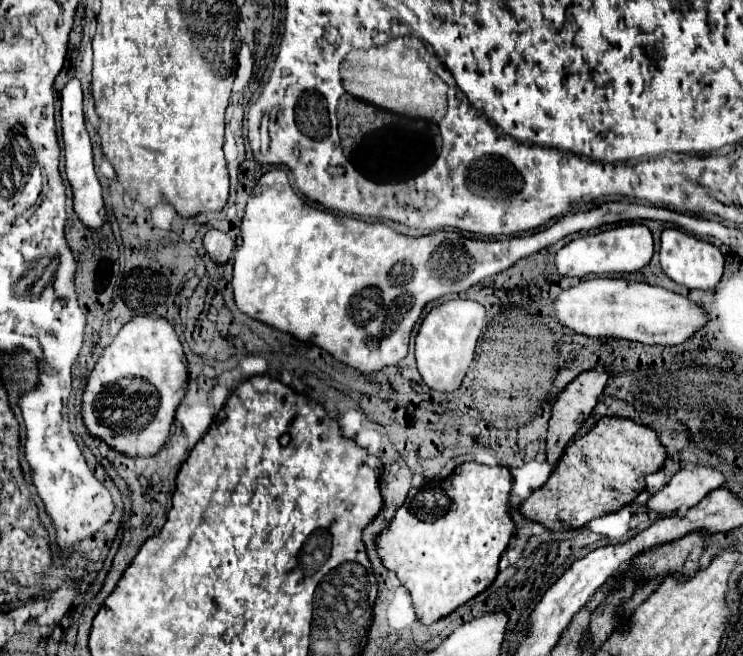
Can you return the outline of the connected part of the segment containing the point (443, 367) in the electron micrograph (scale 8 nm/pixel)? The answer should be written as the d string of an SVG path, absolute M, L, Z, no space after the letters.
M449 300L441 306L435 306L415 336L415 354L417 368L423 382L437 392L453 392L461 386L467 368L475 354L475 344L485 332L485 308L473 300Z

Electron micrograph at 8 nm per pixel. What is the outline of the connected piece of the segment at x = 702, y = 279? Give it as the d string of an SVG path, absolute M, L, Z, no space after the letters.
M669 228L669 230L663 230L661 234L661 268L663 272L675 280L677 284L681 286L687 286L689 290L691 288L701 288L701 290L709 290L713 286L717 286L717 282L721 280L723 276L723 266L725 266L725 258L723 254L719 252L719 248L715 248L713 244L693 236L693 234L687 234L679 228Z

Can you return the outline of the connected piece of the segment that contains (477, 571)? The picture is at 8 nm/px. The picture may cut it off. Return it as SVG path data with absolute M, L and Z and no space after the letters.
M465 462L453 470L445 480L425 484L413 498L407 496L405 504L395 512L389 526L375 538L375 548L381 564L393 572L405 590L411 594L417 620L425 626L453 612L473 596L481 594L497 576L499 556L509 544L515 532L515 524L509 516L507 496L511 490L511 474L501 466L485 466L477 462Z

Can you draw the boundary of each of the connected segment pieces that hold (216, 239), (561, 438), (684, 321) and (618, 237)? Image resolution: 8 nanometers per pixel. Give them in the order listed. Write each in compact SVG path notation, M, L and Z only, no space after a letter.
M209 230L203 238L203 244L205 244L209 258L217 264L225 264L235 250L235 240L231 240L227 234L219 230Z
M595 366L591 370L581 372L573 382L565 386L565 390L557 396L557 402L551 408L551 418L549 418L549 430L547 430L547 462L551 466L557 464L561 458L567 442L573 438L573 434L581 428L581 424L591 416L599 394L603 392L607 380L611 378L611 372L607 366Z
M623 278L583 280L557 296L553 312L563 326L575 330L577 334L611 336L661 346L683 344L707 324L707 312L703 312L703 308L693 300L661 286L631 282Z
M623 224L601 230L597 234L581 236L563 246L557 256L557 272L563 276L589 276L589 274L631 274L651 262L653 236L645 224Z

